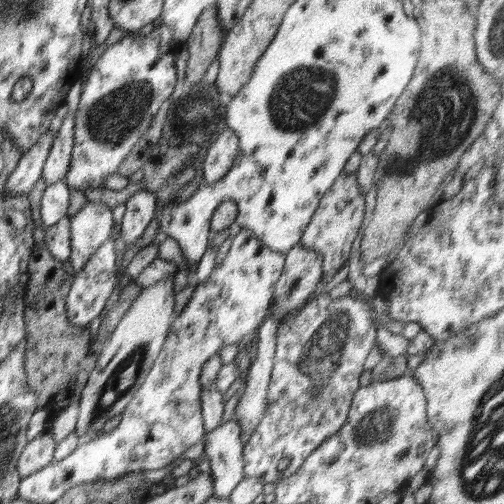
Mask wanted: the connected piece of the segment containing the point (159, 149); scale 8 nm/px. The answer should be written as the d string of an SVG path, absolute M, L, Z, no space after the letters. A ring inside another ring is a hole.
M206 78L198 81L195 85L192 85L185 89L184 94L175 102L175 105L171 106L170 114L165 119L164 127L162 130L162 137L160 138L158 145L154 148L154 152L149 160L145 163L145 166L141 169L144 170L144 178L137 185L132 184L126 186L121 191L102 188L87 188L83 191L84 195L89 201L92 202L104 202L108 207L113 209L117 205L123 205L131 196L134 196L139 189L145 189L148 192L155 193L158 188L171 178L174 179L178 173L186 168L195 168L196 174L193 180L190 180L187 184L181 187L174 194L177 196L179 203L183 203L188 200L195 192L204 184L204 171L202 166L205 165L205 156L210 146L216 141L216 138L227 128L226 126L226 99L221 96L217 87L208 83Z

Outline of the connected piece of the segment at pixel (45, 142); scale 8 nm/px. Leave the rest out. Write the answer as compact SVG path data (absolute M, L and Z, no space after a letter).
M50 130L42 134L36 144L21 156L18 166L14 168L14 172L10 174L6 186L3 188L3 193L7 196L13 194L29 194L34 188L34 185L42 175L47 156L52 150L52 142L57 135L54 135Z

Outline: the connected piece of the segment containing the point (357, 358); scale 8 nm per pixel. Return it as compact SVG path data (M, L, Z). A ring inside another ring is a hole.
M356 293L336 300L327 295L315 295L304 307L281 319L275 336L275 355L267 390L265 415L261 417L243 448L243 475L260 479L264 485L292 476L311 452L342 428L351 407L351 400L356 390L361 388L358 380L365 370L365 360L377 342L378 326L374 324L372 309L364 297ZM285 456L290 458L290 465L279 474L277 462Z

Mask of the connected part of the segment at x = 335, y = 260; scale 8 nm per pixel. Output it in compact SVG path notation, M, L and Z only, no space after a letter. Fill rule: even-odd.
M344 174L337 177L334 185L324 193L316 207L315 213L309 220L308 226L303 230L300 245L308 251L320 253L323 258L322 283L326 284L331 278L347 264L351 248L358 236L358 229L364 218L365 195L358 187L356 174Z

